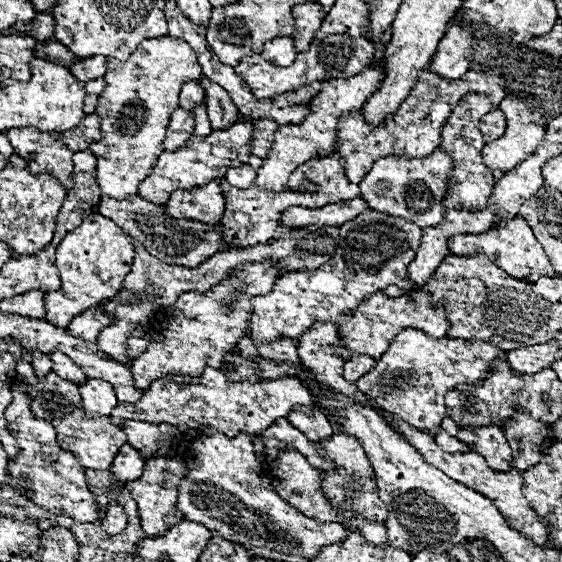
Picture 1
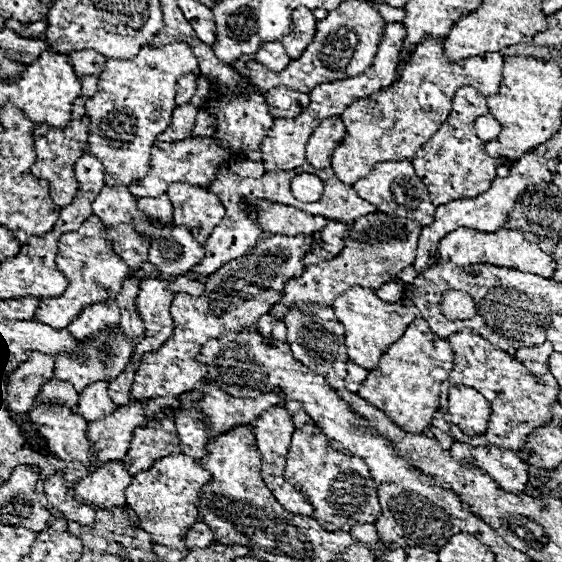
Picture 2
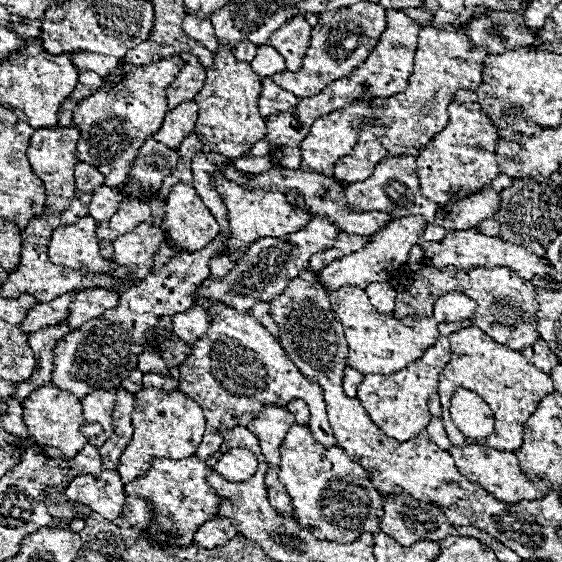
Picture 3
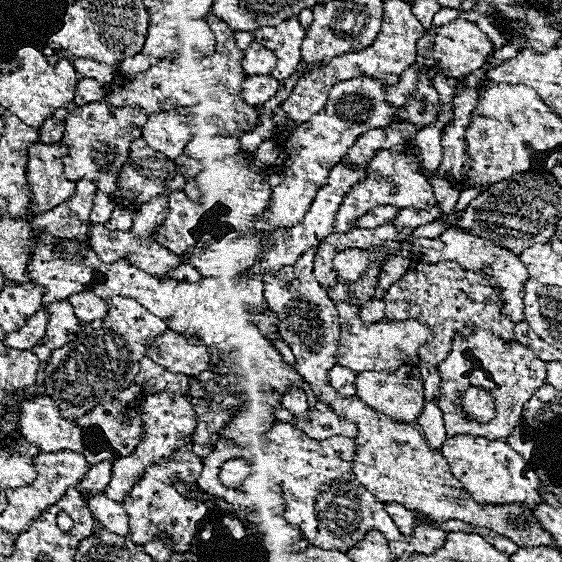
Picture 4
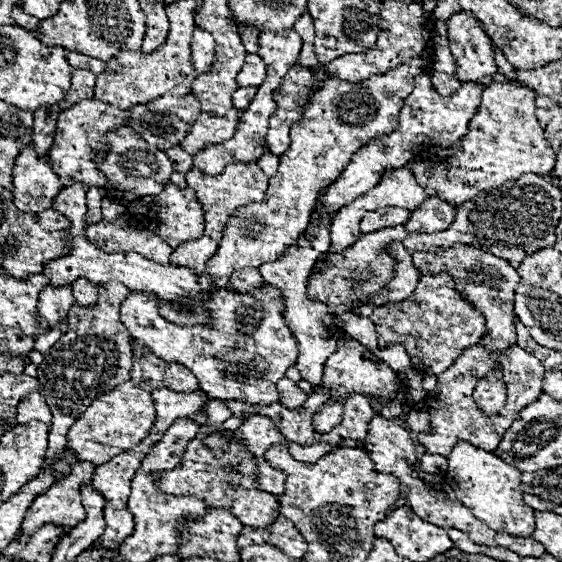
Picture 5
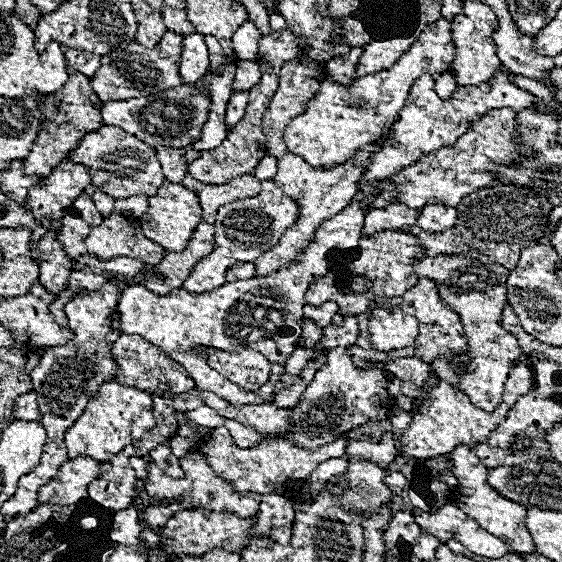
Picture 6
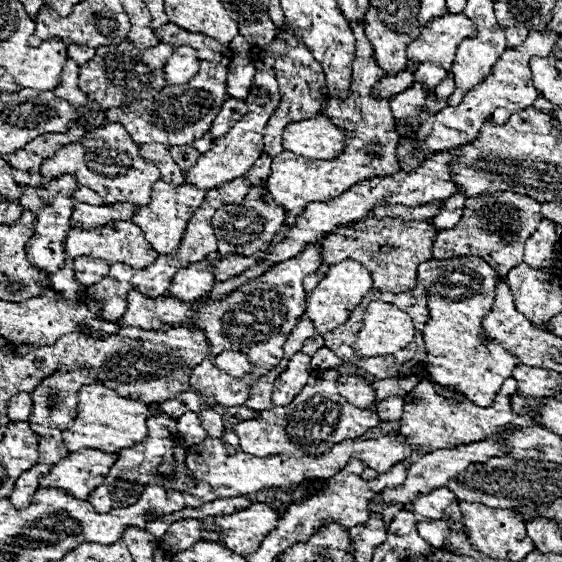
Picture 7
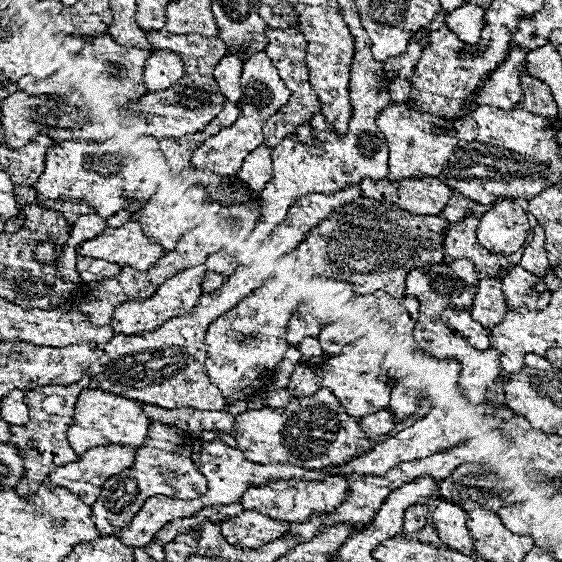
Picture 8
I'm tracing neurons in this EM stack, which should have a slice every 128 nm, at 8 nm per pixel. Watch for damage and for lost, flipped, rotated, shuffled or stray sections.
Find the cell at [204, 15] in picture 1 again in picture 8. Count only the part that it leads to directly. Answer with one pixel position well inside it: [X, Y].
[164, 69]

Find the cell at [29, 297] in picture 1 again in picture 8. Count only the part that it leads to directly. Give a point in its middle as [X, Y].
[61, 327]

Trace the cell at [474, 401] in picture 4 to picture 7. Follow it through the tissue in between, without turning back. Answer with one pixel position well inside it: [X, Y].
[461, 292]

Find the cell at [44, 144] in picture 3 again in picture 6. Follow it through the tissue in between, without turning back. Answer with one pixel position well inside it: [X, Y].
[14, 183]

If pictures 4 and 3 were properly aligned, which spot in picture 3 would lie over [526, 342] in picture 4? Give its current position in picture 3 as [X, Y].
[527, 349]

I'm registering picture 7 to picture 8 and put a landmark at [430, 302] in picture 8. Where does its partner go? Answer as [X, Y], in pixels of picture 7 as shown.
[434, 306]

